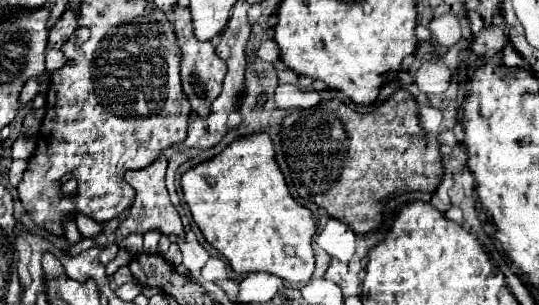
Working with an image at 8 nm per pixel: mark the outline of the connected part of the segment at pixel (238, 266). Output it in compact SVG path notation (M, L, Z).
M267 133L245 135L227 145L217 157L203 161L181 175L181 189L193 221L201 229L207 243L211 243L231 265L235 273L263 271L281 277L287 283L307 283L315 269L311 237L317 227L311 211L301 207L289 193L283 173L275 163L275 151Z

